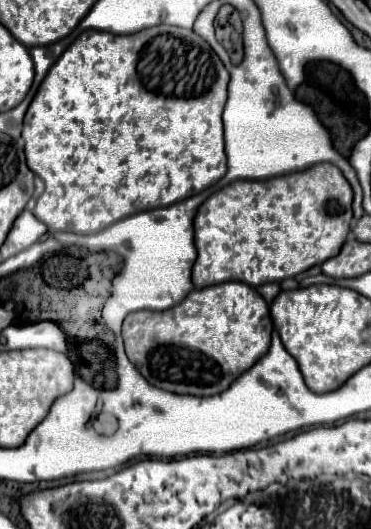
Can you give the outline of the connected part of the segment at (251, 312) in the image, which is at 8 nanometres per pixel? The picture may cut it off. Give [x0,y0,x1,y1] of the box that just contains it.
[123,282,273,396]

